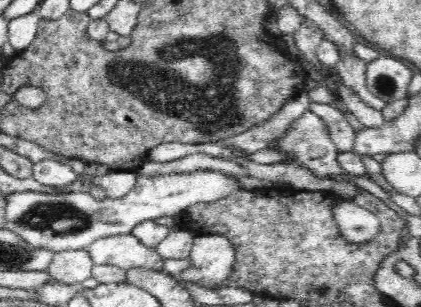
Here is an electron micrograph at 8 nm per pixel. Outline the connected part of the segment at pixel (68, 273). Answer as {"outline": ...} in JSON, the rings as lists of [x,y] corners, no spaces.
{"outline":[[[86,248],[57,252],[48,267],[48,272],[60,282],[80,285],[92,276],[93,260]]]}

